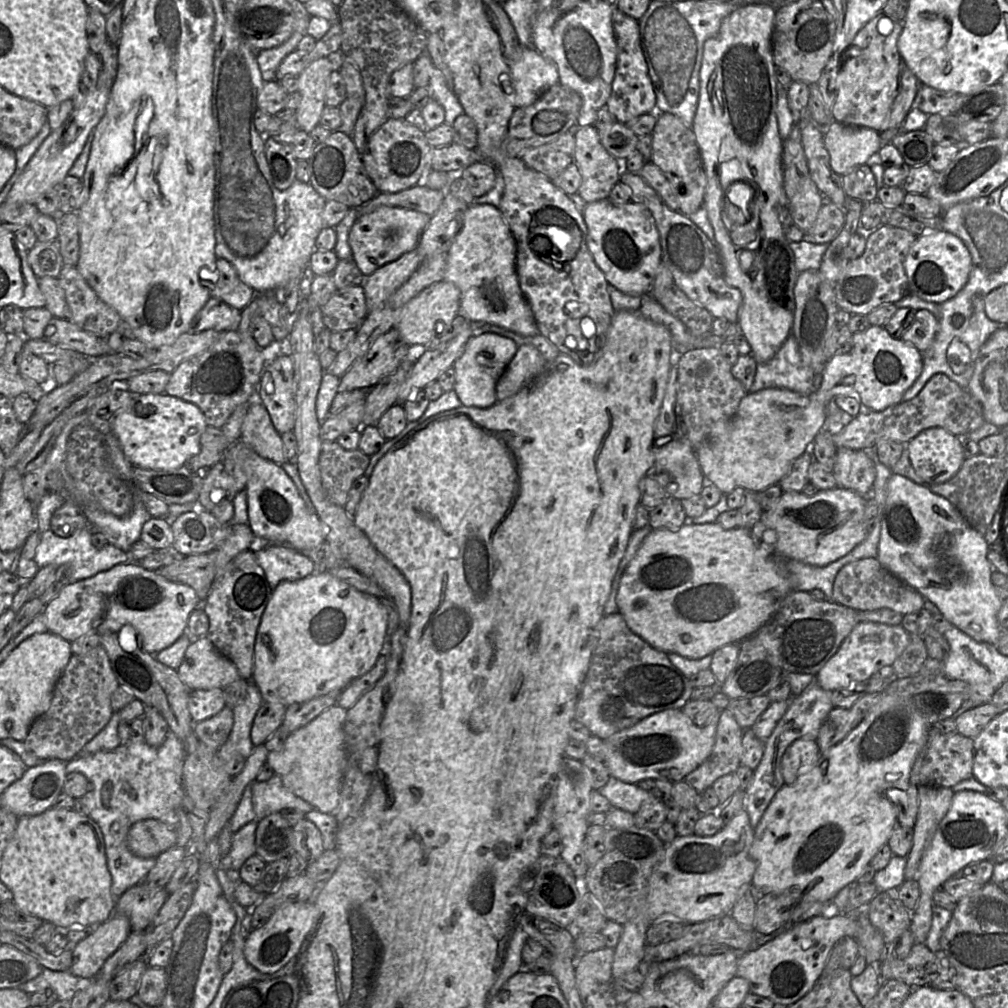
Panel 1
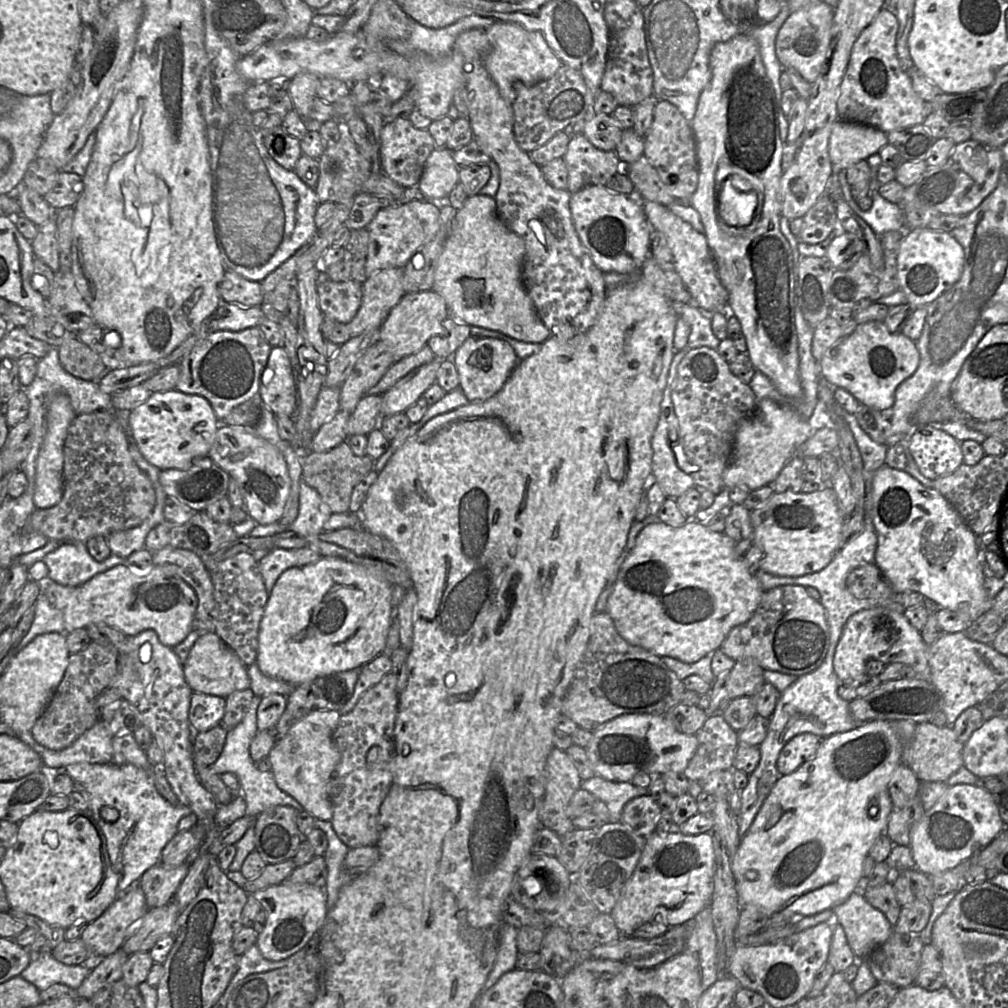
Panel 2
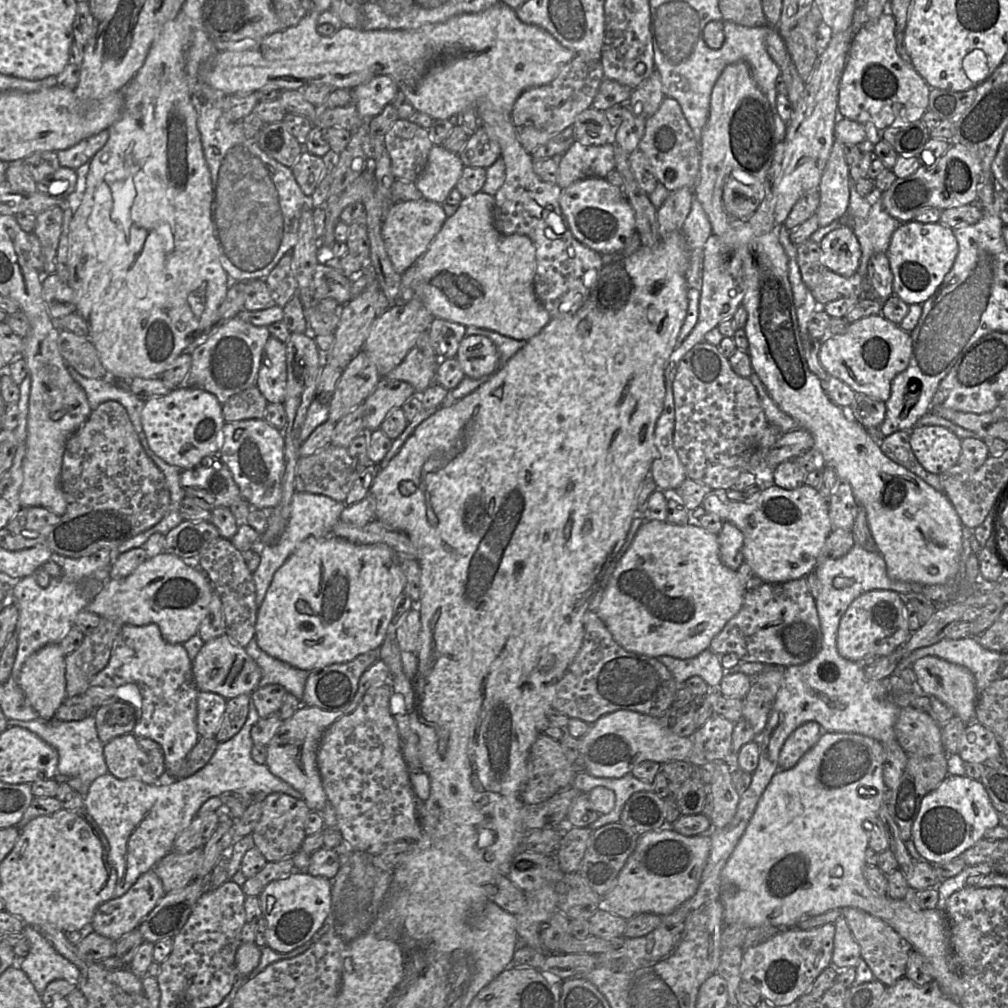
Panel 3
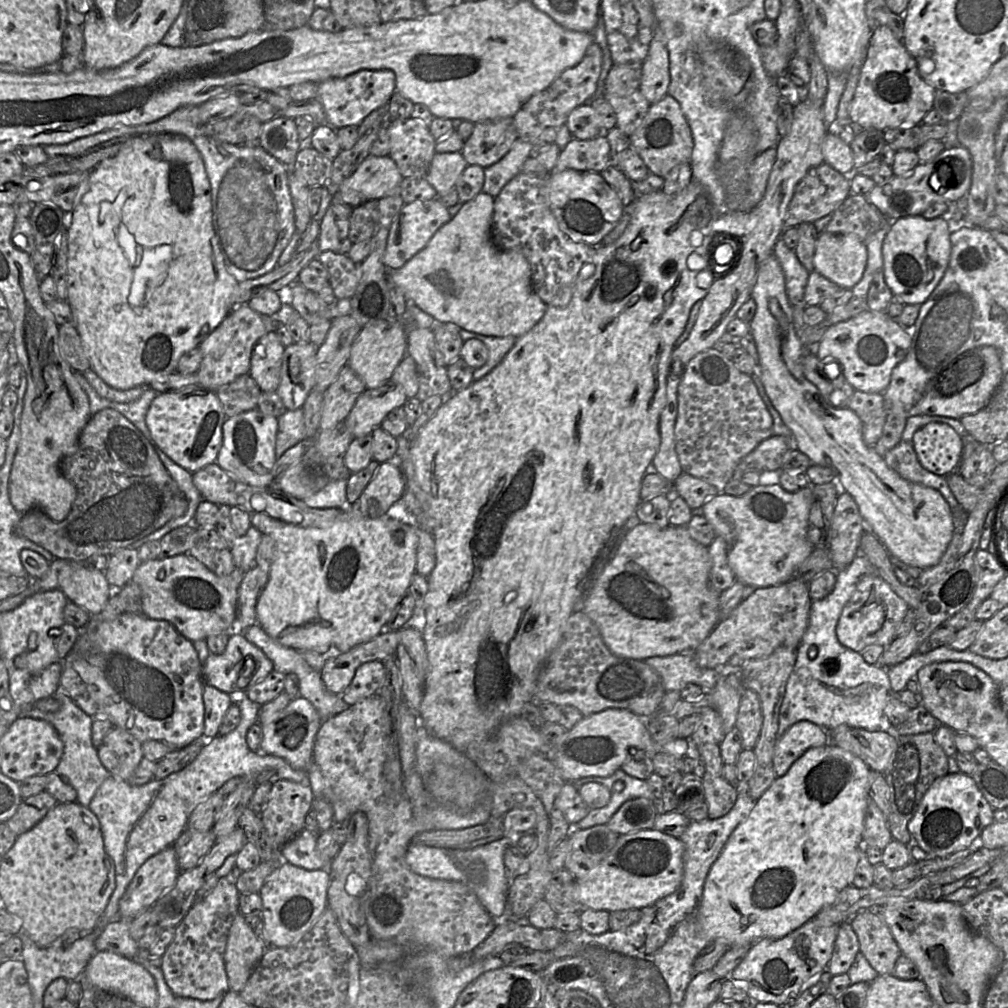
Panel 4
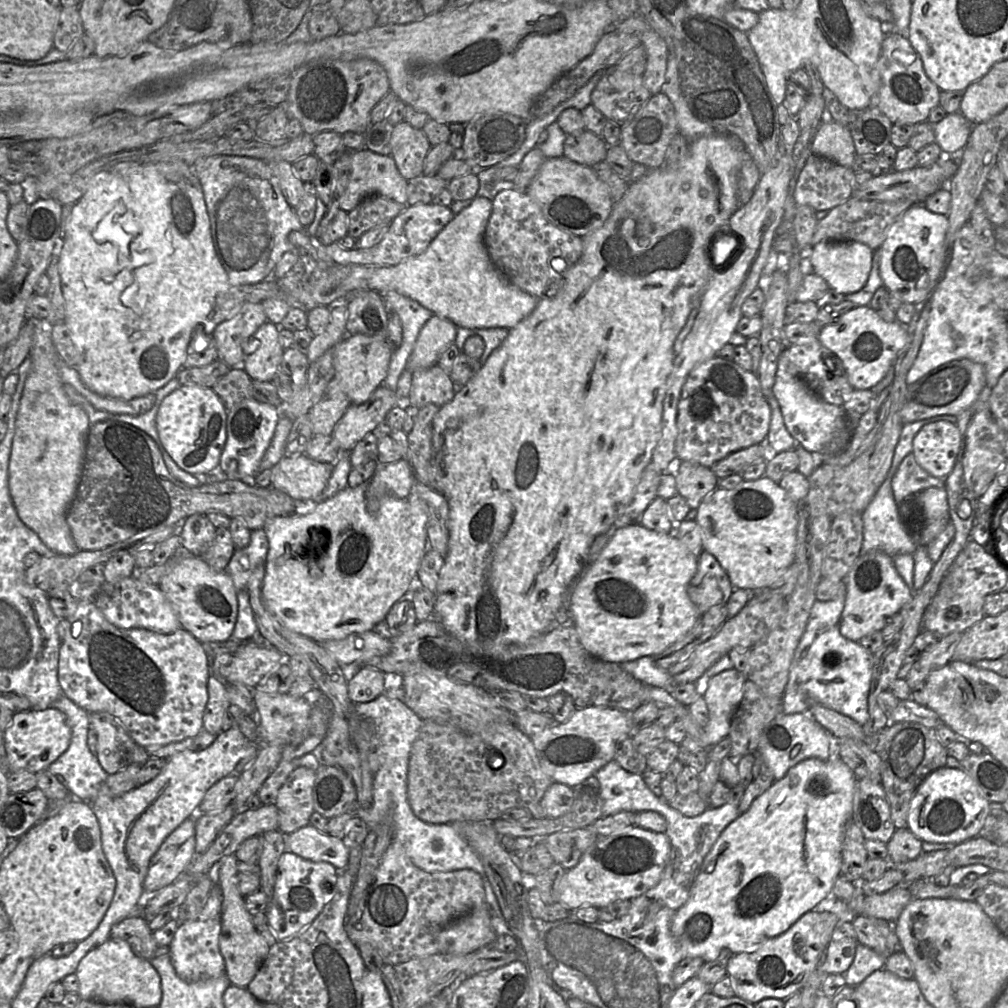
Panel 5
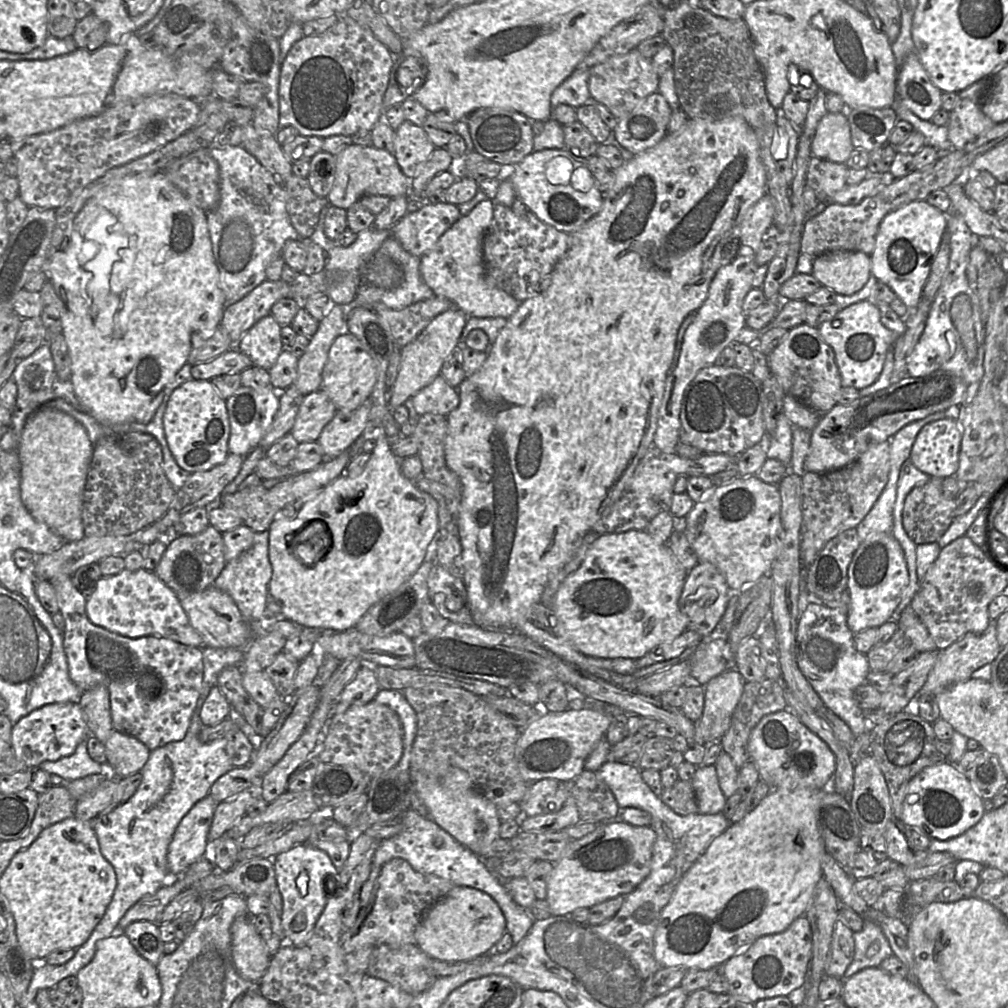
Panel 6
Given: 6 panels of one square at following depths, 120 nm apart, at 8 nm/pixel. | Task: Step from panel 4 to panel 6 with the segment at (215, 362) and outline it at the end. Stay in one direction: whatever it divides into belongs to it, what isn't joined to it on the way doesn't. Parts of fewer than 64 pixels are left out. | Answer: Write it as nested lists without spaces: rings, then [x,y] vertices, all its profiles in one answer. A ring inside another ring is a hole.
[[[264,280],[238,302],[225,307],[221,326],[226,330],[232,348],[239,349],[241,337],[261,318],[271,312],[273,304],[289,297],[290,284],[283,280]]]

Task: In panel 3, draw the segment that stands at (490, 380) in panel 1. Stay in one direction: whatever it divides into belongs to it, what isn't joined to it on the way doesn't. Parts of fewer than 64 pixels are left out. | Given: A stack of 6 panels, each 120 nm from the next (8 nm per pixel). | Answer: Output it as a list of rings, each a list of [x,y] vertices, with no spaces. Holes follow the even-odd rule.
[[[481,335],[465,336],[455,358],[464,375],[472,379],[491,376],[500,367],[496,346],[489,338]]]

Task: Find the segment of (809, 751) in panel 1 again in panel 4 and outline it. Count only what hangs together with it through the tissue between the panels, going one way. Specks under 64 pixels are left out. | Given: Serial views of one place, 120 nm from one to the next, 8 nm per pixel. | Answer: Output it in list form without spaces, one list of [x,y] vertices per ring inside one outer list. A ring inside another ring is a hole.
[[[801,720],[789,727],[775,744],[773,766],[777,777],[787,773],[791,765],[808,749],[828,743],[826,728]]]

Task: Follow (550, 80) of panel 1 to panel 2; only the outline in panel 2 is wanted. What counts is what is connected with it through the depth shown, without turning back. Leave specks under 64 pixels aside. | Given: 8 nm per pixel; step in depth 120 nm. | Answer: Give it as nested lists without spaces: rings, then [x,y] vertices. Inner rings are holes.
[[[495,21],[486,29],[486,33],[491,50],[485,58],[485,68],[496,83],[500,95],[511,104],[517,97],[513,87],[515,81],[521,81],[525,86],[533,86],[550,79],[563,65],[539,31],[529,31],[513,22]]]

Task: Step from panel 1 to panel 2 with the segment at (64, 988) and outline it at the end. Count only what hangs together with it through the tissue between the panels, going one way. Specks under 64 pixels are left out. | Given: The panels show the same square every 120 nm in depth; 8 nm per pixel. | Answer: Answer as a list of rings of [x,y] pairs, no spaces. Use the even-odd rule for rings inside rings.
[[[50,951],[41,953],[37,956],[33,956],[29,965],[21,972],[21,977],[26,981],[32,983],[39,991],[45,990],[53,984],[65,984],[76,991],[76,989],[81,985],[84,979],[90,974],[92,969],[92,964],[96,961],[88,963],[88,964],[80,964],[80,965],[66,965],[64,963],[56,960]]]

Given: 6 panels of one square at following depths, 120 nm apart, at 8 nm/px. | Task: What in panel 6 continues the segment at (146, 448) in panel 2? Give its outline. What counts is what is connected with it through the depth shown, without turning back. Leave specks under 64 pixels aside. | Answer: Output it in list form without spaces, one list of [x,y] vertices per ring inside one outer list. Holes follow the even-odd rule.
[[[191,379],[177,387],[168,400],[163,425],[168,447],[174,460],[179,467],[191,474],[211,470],[222,464],[229,454],[230,423],[226,400],[220,397],[210,381]]]

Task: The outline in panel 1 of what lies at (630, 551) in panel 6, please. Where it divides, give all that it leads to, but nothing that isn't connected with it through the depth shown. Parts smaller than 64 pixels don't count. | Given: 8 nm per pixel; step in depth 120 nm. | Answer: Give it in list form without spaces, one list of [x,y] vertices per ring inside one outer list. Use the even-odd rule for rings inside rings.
[[[687,521],[679,529],[659,528],[653,529],[643,540],[635,556],[629,562],[622,577],[616,595],[617,612],[624,617],[628,627],[633,633],[641,637],[652,647],[665,653],[676,653],[689,659],[701,659],[712,655],[722,646],[740,643],[742,640],[756,632],[777,611],[783,599],[792,591],[789,577],[782,566],[778,566],[772,555],[768,558],[758,554],[751,537],[750,529],[736,527],[724,529],[719,524],[693,524]]]

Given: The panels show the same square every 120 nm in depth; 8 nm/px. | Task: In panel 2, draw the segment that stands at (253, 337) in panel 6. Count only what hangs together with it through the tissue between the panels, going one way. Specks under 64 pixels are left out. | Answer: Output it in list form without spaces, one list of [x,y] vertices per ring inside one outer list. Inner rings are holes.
[[[282,345],[273,346],[260,377],[259,397],[275,416],[293,417],[297,411],[297,390],[293,369],[287,351]]]

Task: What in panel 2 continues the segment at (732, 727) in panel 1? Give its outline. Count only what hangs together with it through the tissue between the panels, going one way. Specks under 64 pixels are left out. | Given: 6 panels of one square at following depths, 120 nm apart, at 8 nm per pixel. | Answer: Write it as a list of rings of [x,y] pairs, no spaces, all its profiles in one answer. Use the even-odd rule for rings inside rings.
[[[719,713],[709,715],[695,734],[698,746],[683,771],[688,780],[700,781],[713,771],[734,769],[738,731]]]

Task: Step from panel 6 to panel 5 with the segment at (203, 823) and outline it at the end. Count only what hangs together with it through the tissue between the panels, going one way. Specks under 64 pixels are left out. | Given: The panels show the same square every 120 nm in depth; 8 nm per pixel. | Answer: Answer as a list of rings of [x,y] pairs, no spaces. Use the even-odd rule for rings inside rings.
[[[192,816],[167,837],[152,857],[143,883],[145,895],[172,884],[195,856],[195,816]]]

